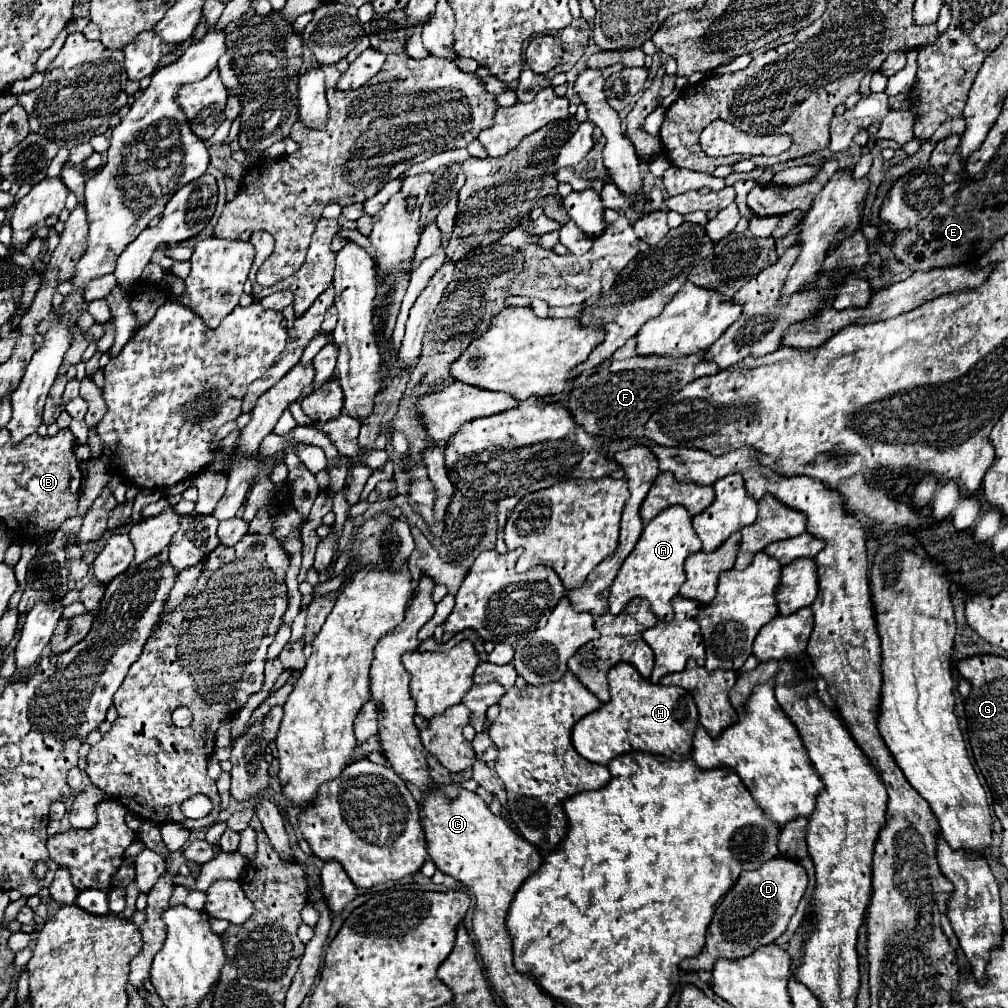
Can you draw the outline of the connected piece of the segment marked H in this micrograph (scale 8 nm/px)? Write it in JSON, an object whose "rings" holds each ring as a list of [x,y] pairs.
{"rings":[[[619,662],[609,670],[609,690],[611,700],[583,716],[573,728],[571,740],[583,758],[603,766],[627,752],[661,754],[671,760],[691,758],[691,740],[699,724],[699,714],[689,692],[679,686],[653,684],[627,662]]]}

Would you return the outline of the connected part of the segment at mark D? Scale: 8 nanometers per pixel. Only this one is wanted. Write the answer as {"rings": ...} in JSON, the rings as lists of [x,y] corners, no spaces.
{"rings":[[[773,858],[761,868],[741,872],[735,886],[727,892],[723,902],[717,906],[713,920],[707,928],[707,944],[701,954],[685,958],[679,966],[683,970],[713,970],[719,958],[743,958],[761,946],[771,944],[781,936],[789,924],[789,918],[797,910],[799,900],[807,888],[805,868],[787,858]]]}

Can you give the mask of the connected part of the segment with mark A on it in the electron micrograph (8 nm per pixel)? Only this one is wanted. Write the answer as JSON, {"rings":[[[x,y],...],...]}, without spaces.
{"rings":[[[681,504],[669,506],[661,510],[641,532],[637,540],[637,548],[625,558],[621,564],[621,572],[617,572],[613,584],[609,586],[609,612],[619,614],[627,606],[631,598],[645,598],[649,602],[651,612],[659,620],[671,620],[673,608],[671,598],[677,596],[679,588],[685,582],[683,562],[689,554],[701,550],[701,540],[691,528],[691,514]]]}

